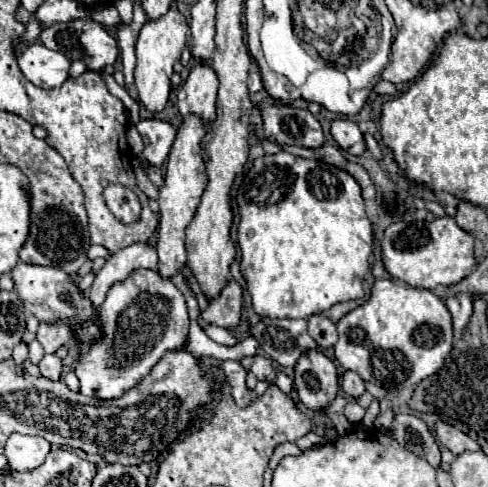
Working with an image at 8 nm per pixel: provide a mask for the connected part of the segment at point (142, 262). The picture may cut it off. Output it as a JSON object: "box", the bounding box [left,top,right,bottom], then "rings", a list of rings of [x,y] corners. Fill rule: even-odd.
{"box":[87,245,157,309],"rings":[[[131,245],[107,259],[103,269],[97,273],[91,289],[87,291],[87,299],[93,303],[93,309],[99,309],[109,293],[109,289],[125,281],[137,269],[155,269],[157,267],[157,253],[151,245]]]}

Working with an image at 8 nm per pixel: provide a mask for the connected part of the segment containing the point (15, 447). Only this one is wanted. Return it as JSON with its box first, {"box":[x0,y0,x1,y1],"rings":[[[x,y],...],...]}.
{"box":[5,433,49,471],"rings":[[[13,433],[5,445],[5,457],[13,471],[37,469],[49,453],[49,443],[43,437]]]}

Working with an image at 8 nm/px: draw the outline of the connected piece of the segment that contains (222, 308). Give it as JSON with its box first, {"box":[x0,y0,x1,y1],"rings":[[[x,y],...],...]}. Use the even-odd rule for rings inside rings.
{"box":[201,281,241,329],"rings":[[[231,281],[221,295],[209,303],[209,307],[201,313],[203,321],[207,325],[219,325],[223,329],[235,329],[239,327],[239,319],[241,319],[241,287]]]}

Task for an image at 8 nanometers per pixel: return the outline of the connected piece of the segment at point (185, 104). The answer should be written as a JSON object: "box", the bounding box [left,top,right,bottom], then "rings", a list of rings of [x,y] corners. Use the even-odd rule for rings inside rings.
{"box":[179,61,219,121],"rings":[[[195,61],[195,65],[189,71],[187,81],[179,89],[179,113],[189,115],[195,113],[207,121],[213,121],[215,117],[215,99],[217,99],[217,87],[219,79],[209,61],[201,63]]]}

